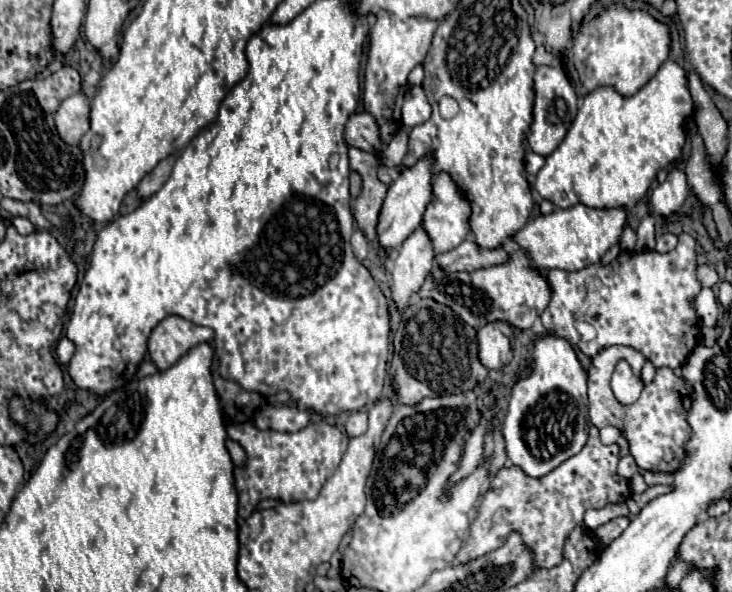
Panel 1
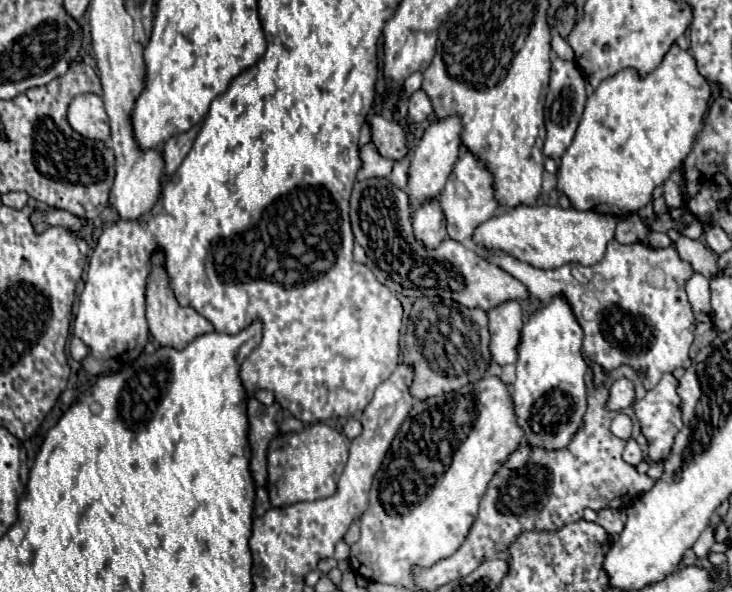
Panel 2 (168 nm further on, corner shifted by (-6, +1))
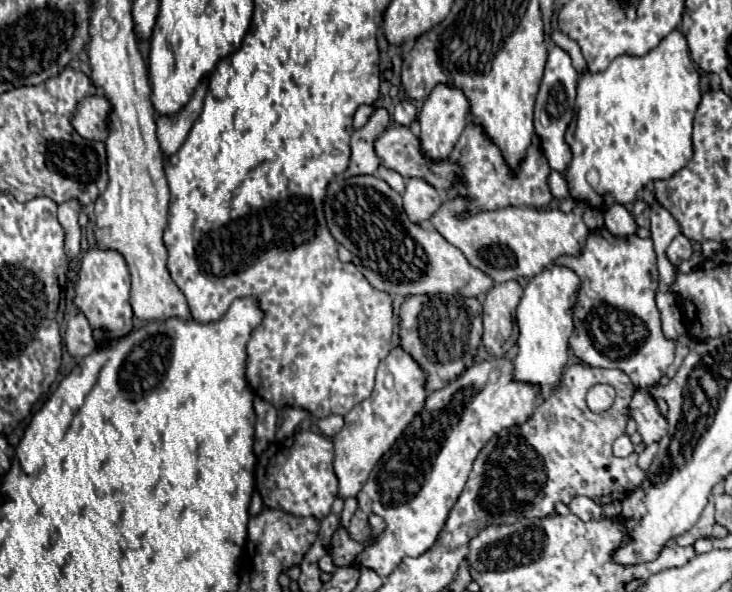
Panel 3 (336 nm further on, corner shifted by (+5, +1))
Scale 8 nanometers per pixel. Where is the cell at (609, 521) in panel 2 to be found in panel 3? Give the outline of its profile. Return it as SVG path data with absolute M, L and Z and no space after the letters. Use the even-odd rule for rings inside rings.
M577 495L577 497L571 499L571 503L569 503L567 507L569 507L569 511L571 511L573 515L577 515L581 521L603 519L603 517L605 517L603 511L601 511L601 507L599 507L595 501L591 501L589 497L581 497L581 495Z

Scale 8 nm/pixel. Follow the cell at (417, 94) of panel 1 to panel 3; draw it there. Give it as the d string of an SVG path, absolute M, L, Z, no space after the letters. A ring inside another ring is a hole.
M399 101L395 105L395 113L393 113L393 119L399 123L399 125L411 125L415 119L417 119L417 107L411 103L411 101Z

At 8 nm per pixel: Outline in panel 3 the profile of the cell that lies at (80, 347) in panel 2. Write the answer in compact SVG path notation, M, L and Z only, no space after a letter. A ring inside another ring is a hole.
M73 305L69 311L69 321L67 321L67 331L65 331L65 345L71 355L75 357L85 357L95 351L97 343L91 337L91 325L85 319L85 315Z

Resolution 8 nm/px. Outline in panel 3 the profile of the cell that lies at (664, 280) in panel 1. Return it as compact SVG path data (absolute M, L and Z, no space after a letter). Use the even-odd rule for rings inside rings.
M597 229L587 235L579 255L561 255L555 263L573 269L581 279L573 313L575 337L569 337L571 351L591 367L623 369L637 389L659 385L673 363L675 343L665 339L655 305L659 275L653 241L637 235L615 237Z

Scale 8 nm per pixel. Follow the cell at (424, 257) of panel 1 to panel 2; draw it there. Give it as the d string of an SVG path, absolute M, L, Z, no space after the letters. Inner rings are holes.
M434 199L414 209L412 227L414 227L414 237L426 249L436 249L442 243L442 239L448 237L444 213L440 211L440 205Z

